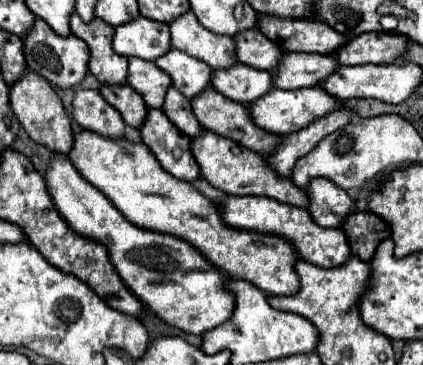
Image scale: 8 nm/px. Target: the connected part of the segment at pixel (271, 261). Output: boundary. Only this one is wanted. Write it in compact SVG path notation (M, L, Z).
M82 129L74 133L74 145L68 157L80 175L98 187L130 223L190 243L226 277L244 279L268 295L294 295L298 291L298 275L294 271L298 255L286 239L238 231L222 223L218 207L188 181L164 171L144 143L132 143L126 137L110 139Z

